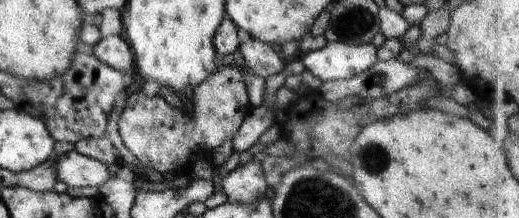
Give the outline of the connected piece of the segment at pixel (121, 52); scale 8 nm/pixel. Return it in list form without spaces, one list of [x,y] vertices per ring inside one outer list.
[[[124,36],[103,37],[94,45],[94,55],[107,66],[115,70],[127,69],[127,75],[133,72],[133,53]]]

